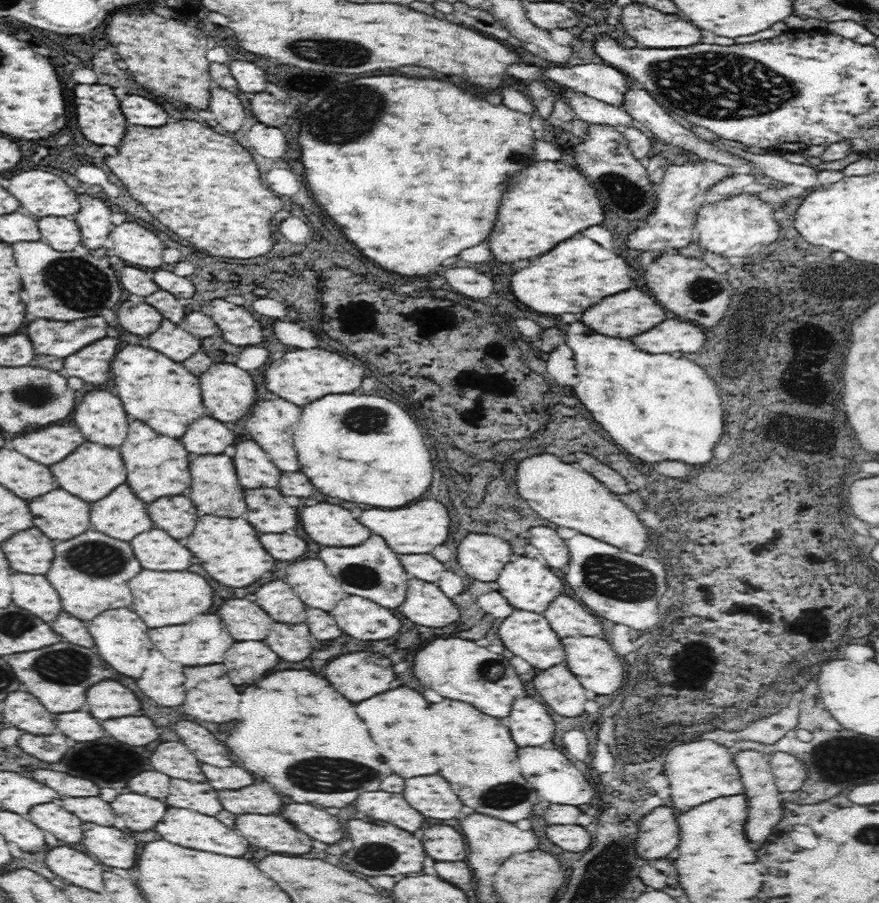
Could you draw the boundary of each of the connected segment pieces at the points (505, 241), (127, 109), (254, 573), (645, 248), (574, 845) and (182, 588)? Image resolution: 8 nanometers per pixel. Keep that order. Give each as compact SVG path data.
M534 162L524 172L510 178L508 190L502 196L498 220L488 238L492 256L498 262L516 262L540 256L584 228L604 222L600 196L596 196L592 182L578 168L574 170L562 162Z
M128 96L126 100L122 100L120 110L130 124L138 126L164 126L170 120L170 116L162 110L162 106L142 96Z
M214 514L200 516L200 520L196 522L196 530L188 538L182 538L180 544L192 550L196 562L208 572L210 578L228 588L250 586L276 564L274 558L258 542L258 532L248 520L242 518L224 518Z
M694 158L694 162L688 162L684 166L668 164L664 180L658 186L656 208L646 218L646 224L642 228L628 234L628 248L640 252L656 252L658 256L662 256L666 248L676 248L676 250L686 248L692 242L692 230L696 228L696 218L700 208L706 204L708 190L728 176L732 176L730 166L722 166L706 158Z
M582 822L548 826L546 836L566 852L584 852L590 850L592 844L592 834L588 832L586 826L582 826Z
M142 570L136 578L130 580L130 588L134 596L130 608L146 622L148 628L184 624L196 614L206 614L206 610L212 606L212 588L202 576L192 574L188 570L180 572Z

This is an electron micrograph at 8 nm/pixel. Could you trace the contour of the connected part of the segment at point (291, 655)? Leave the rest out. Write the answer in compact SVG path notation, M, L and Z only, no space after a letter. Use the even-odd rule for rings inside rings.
M276 622L270 632L268 632L268 638L266 638L266 644L286 662L300 662L304 658L308 658L312 652L314 652L314 646L320 644L312 638L312 634L308 632L308 626L306 624L280 624Z

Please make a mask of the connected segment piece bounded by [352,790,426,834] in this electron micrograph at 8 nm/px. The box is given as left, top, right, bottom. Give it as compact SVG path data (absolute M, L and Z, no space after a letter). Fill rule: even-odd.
M384 790L362 792L356 798L352 812L364 818L374 818L394 824L410 834L414 834L426 822L426 818L420 812L416 812L416 808L412 808L402 794L392 794Z

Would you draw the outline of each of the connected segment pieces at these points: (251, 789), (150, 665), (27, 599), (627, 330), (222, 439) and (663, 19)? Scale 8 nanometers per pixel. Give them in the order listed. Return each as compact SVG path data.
M260 782L258 784L250 784L238 790L220 790L220 802L222 808L242 816L242 814L262 814L262 816L270 816L270 814L278 814L278 810L282 808L280 796L278 792L268 784L268 782Z
M152 648L144 662L144 672L136 684L158 704L178 706L184 702L184 688L180 686L186 682L186 676L182 670L182 664L166 660L156 648Z
M12 574L12 602L20 610L28 610L44 622L54 622L60 614L60 594L44 578L32 574Z
M626 290L622 294L614 294L614 296L608 296L604 298L600 304L588 308L582 316L582 322L596 330L598 334L604 334L604 336L612 336L612 338L624 338L624 340L630 340L638 334L644 334L648 330L652 330L656 324L662 324L666 318L666 308L660 306L658 302L654 302L650 296L646 296L644 292L640 290Z
M212 416L198 418L180 440L190 456L204 454L224 454L224 450L234 444L234 434L230 426L224 426Z
M628 4L622 8L626 34L646 48L686 48L700 44L700 28L680 14L662 14L650 6Z

